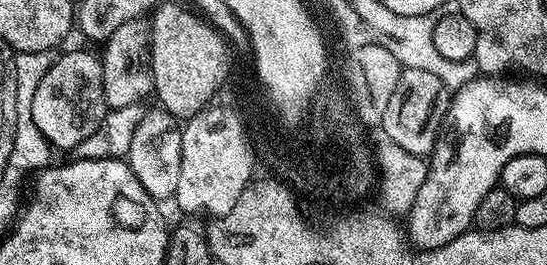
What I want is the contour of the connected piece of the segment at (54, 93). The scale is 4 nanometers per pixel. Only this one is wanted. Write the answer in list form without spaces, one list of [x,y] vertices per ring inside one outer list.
[[[70,51],[67,55],[59,54],[55,63],[48,73],[40,80],[36,88],[35,100],[32,101],[32,119],[36,128],[50,143],[51,148],[72,152],[78,149],[82,142],[92,137],[93,133],[104,121],[108,108],[104,97],[104,73],[102,72],[102,61],[97,54],[90,51]]]

